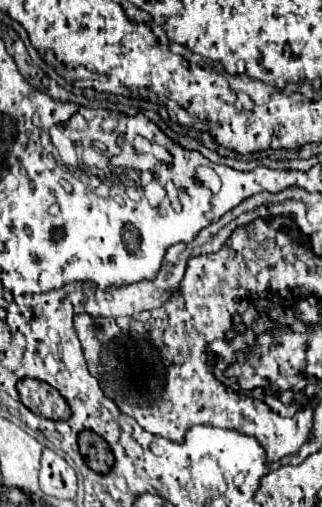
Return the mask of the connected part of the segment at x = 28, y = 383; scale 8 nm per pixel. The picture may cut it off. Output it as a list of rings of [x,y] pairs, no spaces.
[[[23,378],[17,382],[17,392],[21,402],[39,416],[51,418],[51,420],[67,420],[71,416],[71,410],[65,402],[65,398],[49,384],[35,380],[35,378]]]

